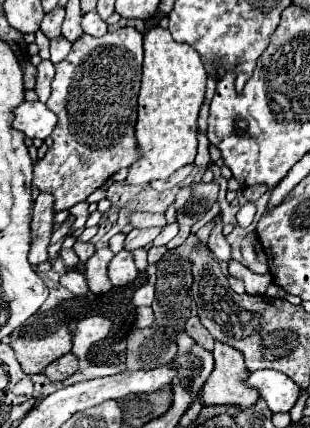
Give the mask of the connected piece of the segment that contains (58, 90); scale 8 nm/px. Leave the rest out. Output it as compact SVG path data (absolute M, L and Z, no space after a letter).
M123 27L103 37L83 35L73 43L69 55L55 65L57 73L45 105L59 121L51 133L53 145L43 159L33 163L33 187L55 197L55 213L85 201L119 169L141 159L135 141L141 63L143 35L133 27Z

